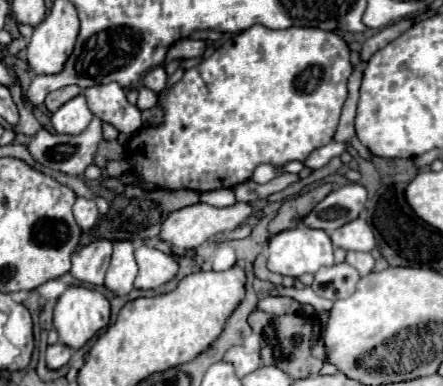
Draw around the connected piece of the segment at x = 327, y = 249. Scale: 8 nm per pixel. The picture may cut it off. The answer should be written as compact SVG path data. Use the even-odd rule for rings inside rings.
M293 227L289 231L271 235L267 249L269 249L267 269L279 275L301 277L305 273L315 273L323 265L333 265L333 243L329 235L325 231L317 231L309 227Z

